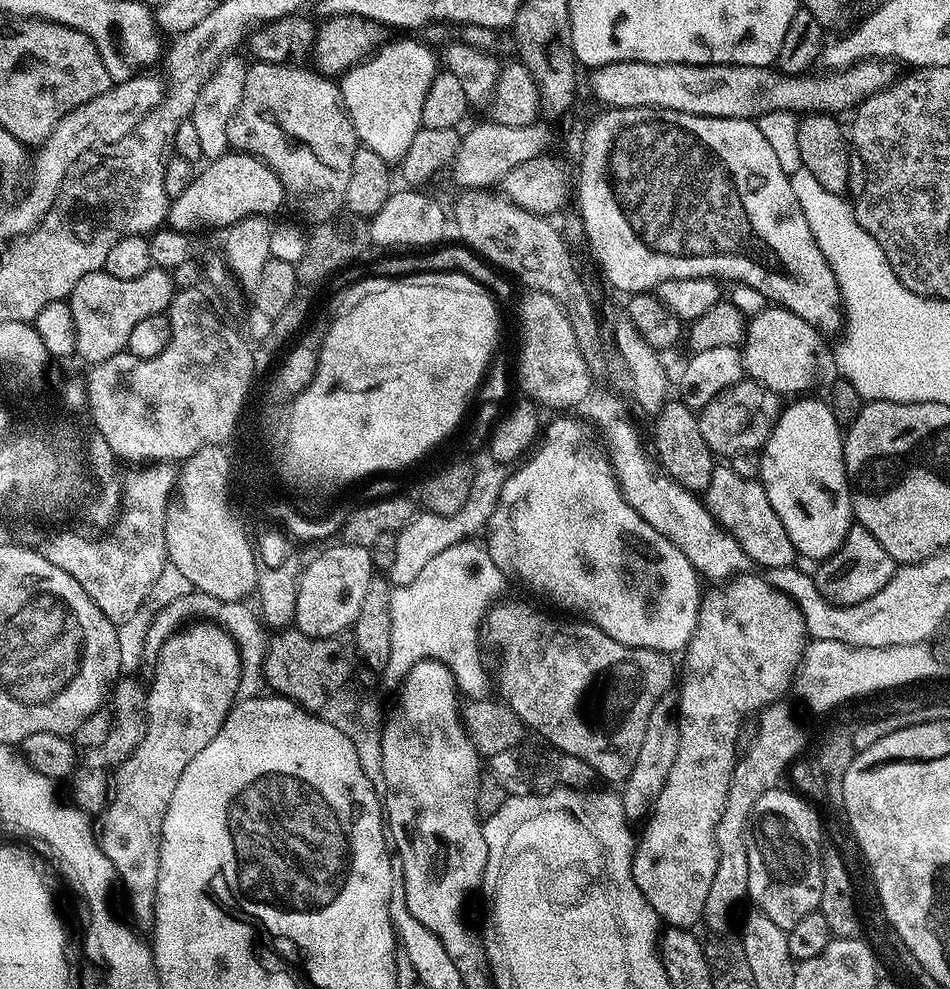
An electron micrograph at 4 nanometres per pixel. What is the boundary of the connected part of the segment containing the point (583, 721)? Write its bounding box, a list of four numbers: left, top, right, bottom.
[478,600,678,782]

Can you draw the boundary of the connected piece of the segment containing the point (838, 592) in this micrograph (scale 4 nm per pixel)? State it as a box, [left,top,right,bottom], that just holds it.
[814,523,898,604]

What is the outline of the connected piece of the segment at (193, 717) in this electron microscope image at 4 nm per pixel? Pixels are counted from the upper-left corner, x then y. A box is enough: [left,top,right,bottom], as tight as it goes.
[98,622,242,926]

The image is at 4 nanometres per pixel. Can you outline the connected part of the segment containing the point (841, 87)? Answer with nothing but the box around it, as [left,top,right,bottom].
[591,60,894,120]

